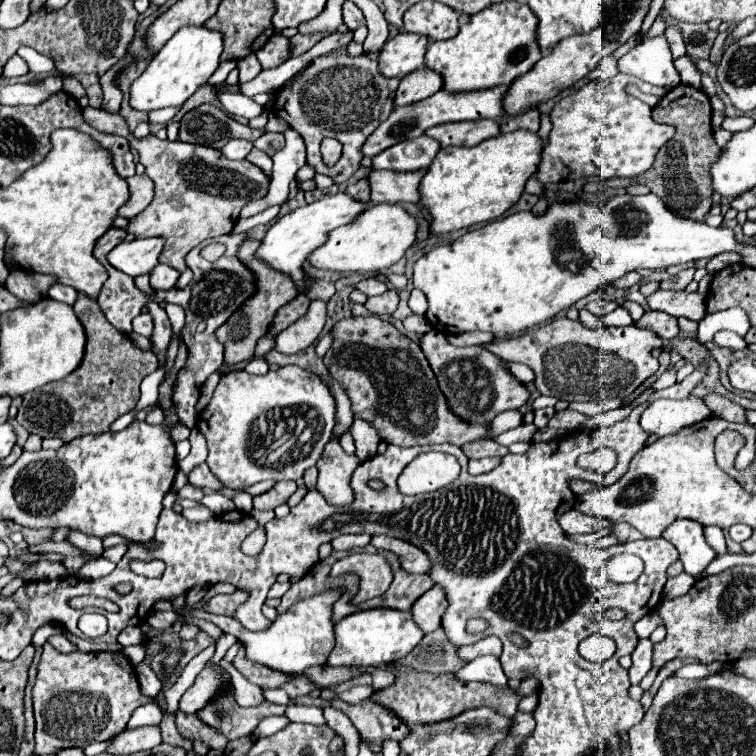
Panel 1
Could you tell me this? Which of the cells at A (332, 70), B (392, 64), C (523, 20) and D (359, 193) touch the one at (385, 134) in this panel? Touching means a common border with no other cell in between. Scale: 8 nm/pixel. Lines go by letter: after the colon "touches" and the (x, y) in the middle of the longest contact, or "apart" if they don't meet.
A: touches (373, 131)
B: apart
C: touches (473, 91)
D: apart

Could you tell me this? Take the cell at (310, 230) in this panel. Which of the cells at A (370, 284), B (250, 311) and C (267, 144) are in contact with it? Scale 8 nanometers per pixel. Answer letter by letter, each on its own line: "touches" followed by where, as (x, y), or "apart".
A: apart
B: touches (274, 270)
C: apart

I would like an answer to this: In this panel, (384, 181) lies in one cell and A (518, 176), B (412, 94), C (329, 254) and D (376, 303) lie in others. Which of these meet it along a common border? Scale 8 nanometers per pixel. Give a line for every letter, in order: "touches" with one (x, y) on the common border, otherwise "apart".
A: touches (419, 185)
B: apart
C: touches (385, 202)
D: apart

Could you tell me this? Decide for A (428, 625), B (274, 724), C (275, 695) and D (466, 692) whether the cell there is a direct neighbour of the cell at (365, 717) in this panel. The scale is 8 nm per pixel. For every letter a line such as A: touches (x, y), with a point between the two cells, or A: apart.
A: apart
B: apart
C: apart
D: touches (391, 712)

